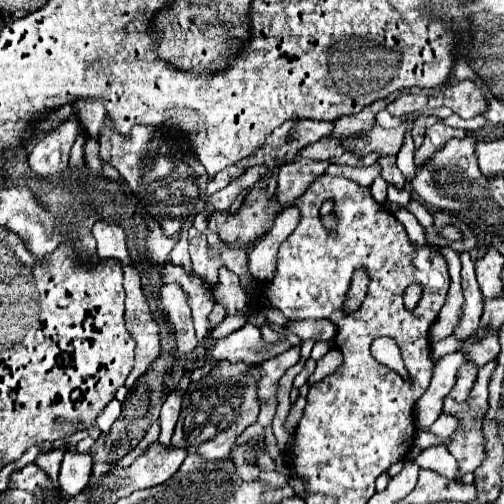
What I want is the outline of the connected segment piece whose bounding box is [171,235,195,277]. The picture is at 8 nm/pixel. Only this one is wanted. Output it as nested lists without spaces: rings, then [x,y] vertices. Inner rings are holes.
[[[183,235],[181,241],[175,245],[175,249],[171,251],[171,263],[185,267],[187,275],[195,277],[195,271],[191,269],[191,259],[189,259],[189,253],[187,253],[187,235]]]

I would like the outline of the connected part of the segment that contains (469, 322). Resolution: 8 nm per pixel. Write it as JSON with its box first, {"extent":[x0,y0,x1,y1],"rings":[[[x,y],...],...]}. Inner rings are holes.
{"extent":[453,253,483,339],"rings":[[[461,253],[461,261],[463,261],[463,269],[461,269],[461,289],[463,289],[463,295],[465,295],[465,303],[461,307],[461,323],[453,331],[453,337],[457,337],[457,339],[469,337],[473,333],[473,329],[477,329],[477,323],[479,323],[481,313],[483,313],[481,289],[477,285],[475,273],[473,273],[475,265],[473,265],[469,253]]]}

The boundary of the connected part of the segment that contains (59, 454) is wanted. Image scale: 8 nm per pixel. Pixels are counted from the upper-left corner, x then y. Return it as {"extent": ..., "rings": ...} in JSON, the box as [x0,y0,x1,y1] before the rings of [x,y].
{"extent":[35,445,65,491],"rings":[[[59,445],[55,447],[51,453],[47,455],[37,455],[35,463],[49,475],[49,479],[53,481],[53,489],[55,491],[61,491],[59,489],[59,481],[57,481],[57,475],[59,475],[59,467],[61,467],[61,461],[63,461],[63,453],[65,453],[65,445]]]}

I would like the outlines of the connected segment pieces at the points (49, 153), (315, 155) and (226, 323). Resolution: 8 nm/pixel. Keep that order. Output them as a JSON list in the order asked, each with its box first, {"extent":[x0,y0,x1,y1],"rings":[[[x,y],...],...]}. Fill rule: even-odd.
[{"extent":[29,115,77,175],"rings":[[[71,115],[67,121],[59,123],[55,129],[51,129],[29,153],[29,165],[31,169],[41,175],[55,175],[65,171],[69,163],[69,151],[75,143],[77,133],[77,117]]]},{"extent":[301,137,345,161],"rings":[[[323,137],[323,139],[319,139],[317,143],[305,147],[305,149],[301,151],[301,157],[313,159],[313,161],[329,161],[329,159],[331,159],[331,153],[333,153],[335,157],[339,157],[343,151],[345,151],[345,149],[343,149],[341,143],[335,143],[335,145],[333,145],[333,143],[329,141],[329,137]]]},{"extent":[213,315,247,340],"rings":[[[227,315],[225,319],[213,330],[213,340],[224,339],[234,331],[240,329],[247,322],[247,316]]]}]

